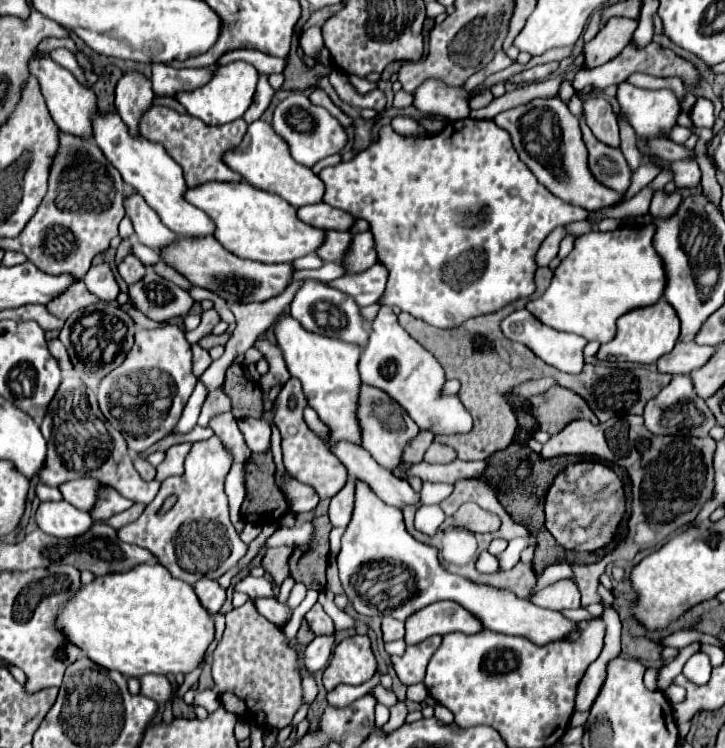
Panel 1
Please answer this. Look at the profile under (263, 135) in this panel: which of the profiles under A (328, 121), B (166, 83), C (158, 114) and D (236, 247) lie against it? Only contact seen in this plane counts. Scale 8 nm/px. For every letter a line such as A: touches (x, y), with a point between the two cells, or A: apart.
A: touches (287, 148)
B: apart
C: touches (229, 150)
D: touches (271, 193)

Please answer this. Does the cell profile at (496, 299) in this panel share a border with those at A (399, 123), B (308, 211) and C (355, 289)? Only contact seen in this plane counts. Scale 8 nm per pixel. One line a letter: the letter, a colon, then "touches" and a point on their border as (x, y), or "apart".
A: touches (403, 134)
B: touches (339, 209)
C: touches (386, 279)

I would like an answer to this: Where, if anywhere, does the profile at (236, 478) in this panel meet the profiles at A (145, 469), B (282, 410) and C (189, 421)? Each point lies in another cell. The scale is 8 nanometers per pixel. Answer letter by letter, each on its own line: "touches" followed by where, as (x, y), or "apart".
A: apart
B: apart
C: apart

